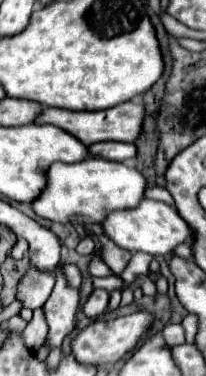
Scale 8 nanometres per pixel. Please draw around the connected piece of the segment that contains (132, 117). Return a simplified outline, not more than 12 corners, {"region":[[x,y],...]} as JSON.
{"region":[[144,105],[104,111],[42,107],[36,123],[56,125],[80,143],[136,141]]}

